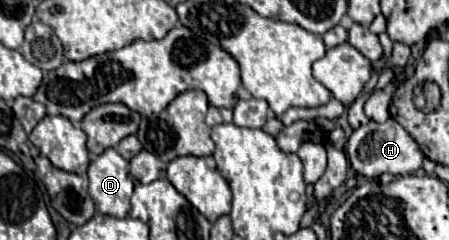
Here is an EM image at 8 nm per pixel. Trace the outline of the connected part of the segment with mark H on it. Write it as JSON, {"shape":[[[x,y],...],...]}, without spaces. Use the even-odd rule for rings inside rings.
{"shape":[[[392,117],[386,123],[368,121],[360,129],[352,131],[352,135],[346,143],[346,155],[348,155],[348,161],[350,161],[352,169],[358,175],[368,177],[368,179],[378,179],[382,173],[412,175],[422,167],[422,161],[424,161],[424,155],[420,157],[420,149],[414,143],[414,139]]]}

